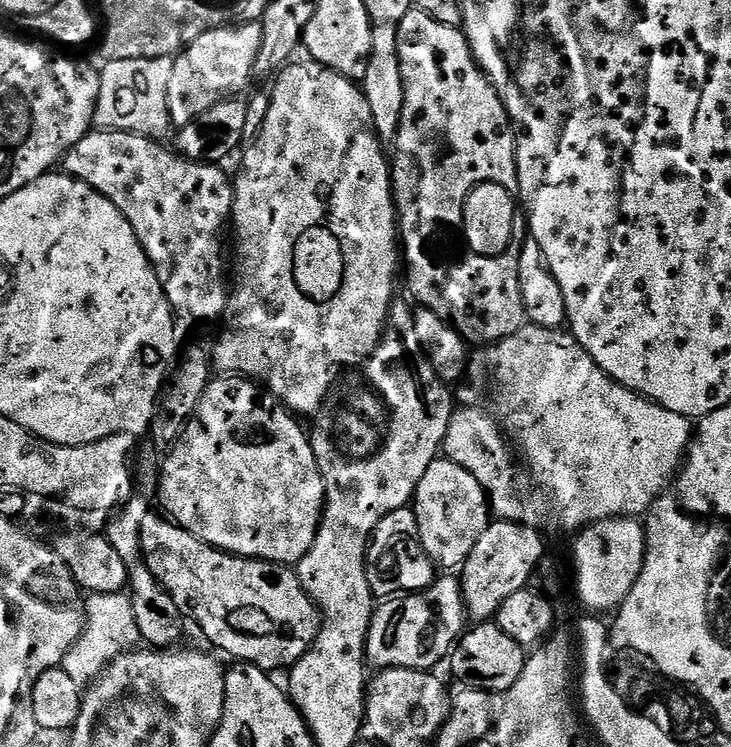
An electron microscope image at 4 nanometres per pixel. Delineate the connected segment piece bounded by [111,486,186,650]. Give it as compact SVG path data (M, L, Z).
M150 486L145 487L143 500L130 504L128 509L125 509L121 516L113 521L111 546L114 546L118 558L122 558L122 562L126 562L128 588L141 641L153 649L168 650L179 645L176 643L184 636L186 620L181 616L174 598L162 587L158 578L154 578L154 574L150 574L150 566L146 566L146 558L142 554L142 522L146 522L146 518L153 511L152 503L155 505L157 500L157 489L150 488Z

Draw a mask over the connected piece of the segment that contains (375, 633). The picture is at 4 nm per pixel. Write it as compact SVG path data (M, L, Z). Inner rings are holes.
M444 574L444 577L433 579L429 588L423 592L401 594L395 598L388 598L384 604L372 613L368 641L366 642L366 660L373 669L385 668L419 668L421 670L435 669L435 664L440 659L447 657L456 647L456 641L466 631L466 609L464 595L460 589L459 579L452 574Z

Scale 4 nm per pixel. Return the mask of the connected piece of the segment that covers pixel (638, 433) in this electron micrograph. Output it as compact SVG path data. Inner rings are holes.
M525 326L518 329L510 338L473 351L466 373L466 383L460 390L458 407L452 413L452 421L444 439L443 455L458 466L462 466L462 470L470 470L470 474L478 478L485 496L488 497L493 517L533 528L549 537L550 535L571 537L573 534L583 532L591 524L603 520L640 518L651 512L652 505L672 487L677 472L681 471L694 435L694 424L689 417L674 414L674 410L666 410L662 405L622 386L600 369L598 362L594 362L592 355L576 341L575 336L554 328Z

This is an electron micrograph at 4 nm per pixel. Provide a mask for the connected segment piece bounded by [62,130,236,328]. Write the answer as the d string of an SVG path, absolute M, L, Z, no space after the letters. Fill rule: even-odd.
M93 130L86 134L86 138L82 138L82 142L78 142L78 146L74 146L64 155L62 168L67 175L72 176L75 180L81 180L86 186L90 186L98 194L102 194L110 202L114 202L114 206L118 206L118 210L122 210L122 214L128 219L130 226L134 226L134 234L138 234L138 242L146 250L150 262L158 274L158 282L162 282L162 290L170 302L172 314L176 317L177 321L183 327L185 324L188 328L208 328L215 320L221 319L220 321L223 321L228 312L230 280L229 277L228 280L224 277L224 231L229 231L232 219L232 207L236 197L234 180L231 175L227 176L223 172L225 170L223 167L207 162L185 160L183 156L177 154L171 147L168 147L169 149L163 148L160 144L163 143L159 139L151 136L139 136L133 132Z

